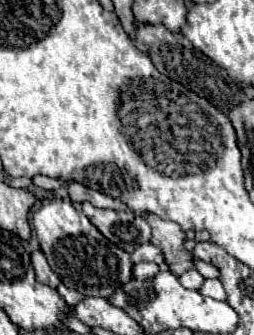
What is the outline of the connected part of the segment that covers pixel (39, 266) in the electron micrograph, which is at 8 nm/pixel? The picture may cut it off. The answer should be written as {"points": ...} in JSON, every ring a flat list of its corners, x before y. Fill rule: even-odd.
{"points":[[34,251,32,253,32,265,34,265,34,271,36,271,36,279,52,289,56,289,60,285,60,279,56,277,56,273,50,269,46,257,42,255,42,251]]}

